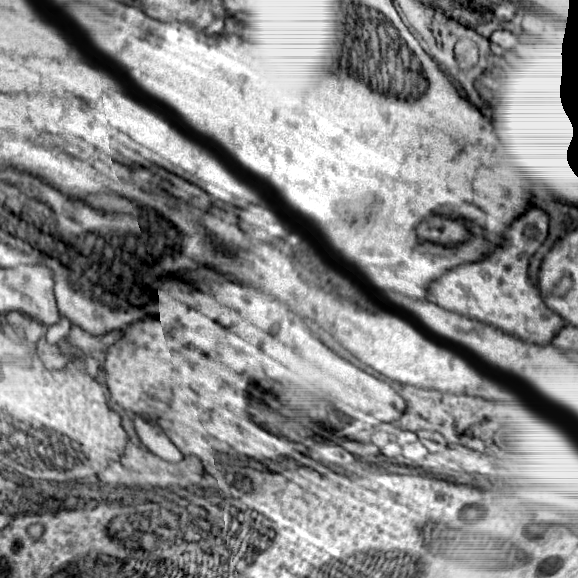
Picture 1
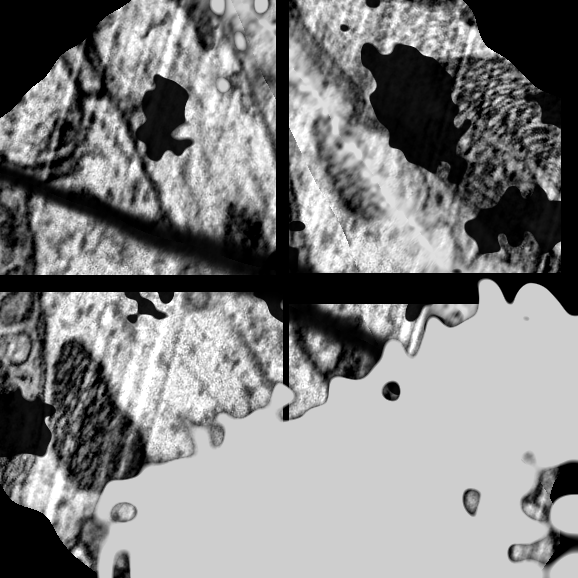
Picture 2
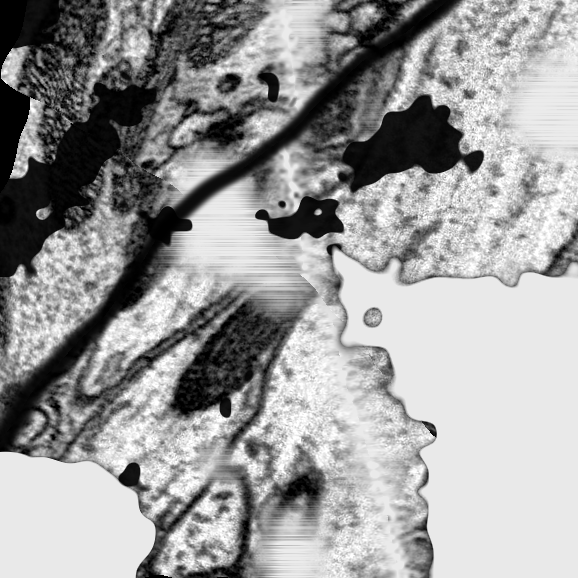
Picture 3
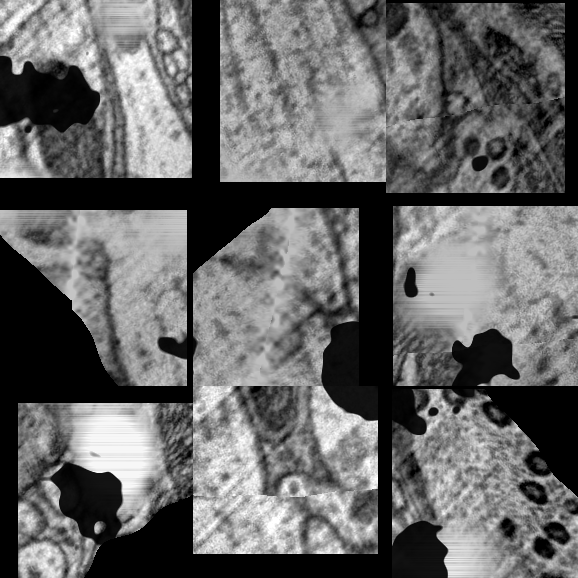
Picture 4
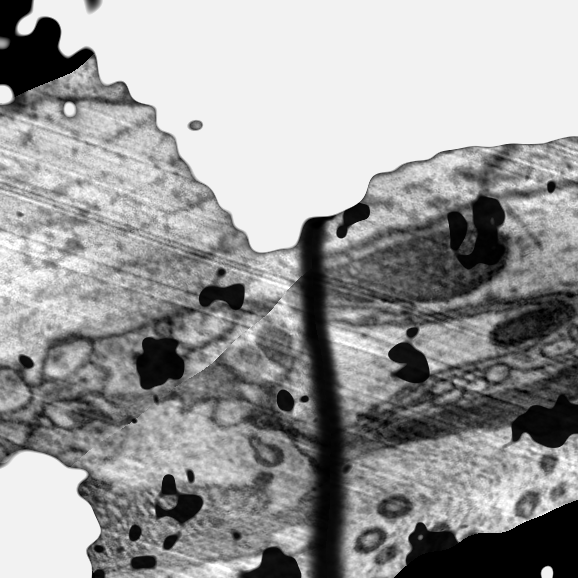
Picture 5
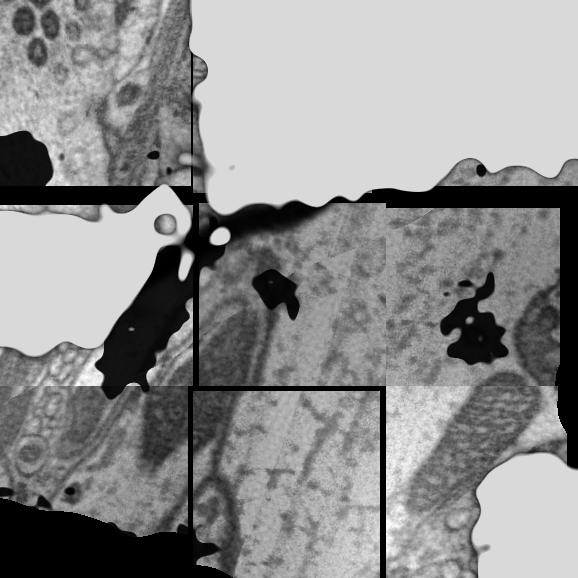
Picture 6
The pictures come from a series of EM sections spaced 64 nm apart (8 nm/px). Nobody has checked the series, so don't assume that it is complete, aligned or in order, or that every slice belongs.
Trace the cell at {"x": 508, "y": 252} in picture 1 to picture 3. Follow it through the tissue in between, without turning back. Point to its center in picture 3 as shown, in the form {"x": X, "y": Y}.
{"x": 208, "y": 537}

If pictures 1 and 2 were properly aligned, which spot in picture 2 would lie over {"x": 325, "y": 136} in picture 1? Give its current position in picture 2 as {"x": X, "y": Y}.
{"x": 167, "y": 371}

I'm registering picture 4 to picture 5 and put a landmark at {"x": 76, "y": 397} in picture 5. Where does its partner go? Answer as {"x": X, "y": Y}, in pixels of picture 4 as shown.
{"x": 46, "y": 496}

